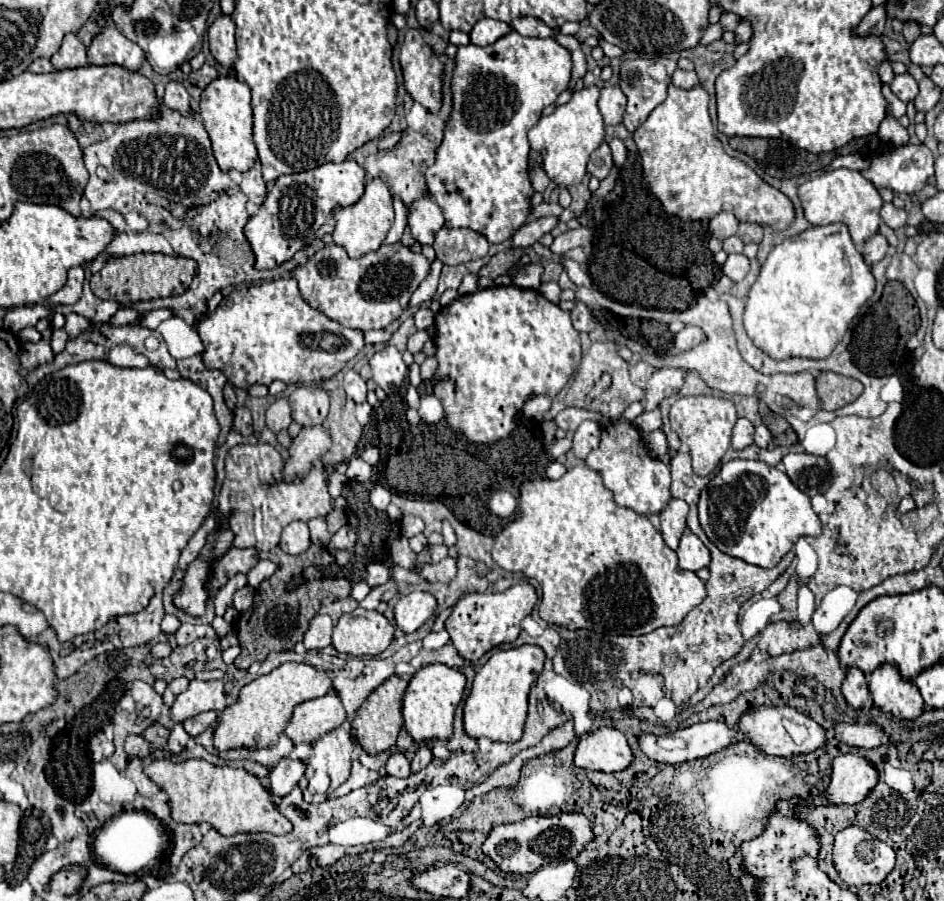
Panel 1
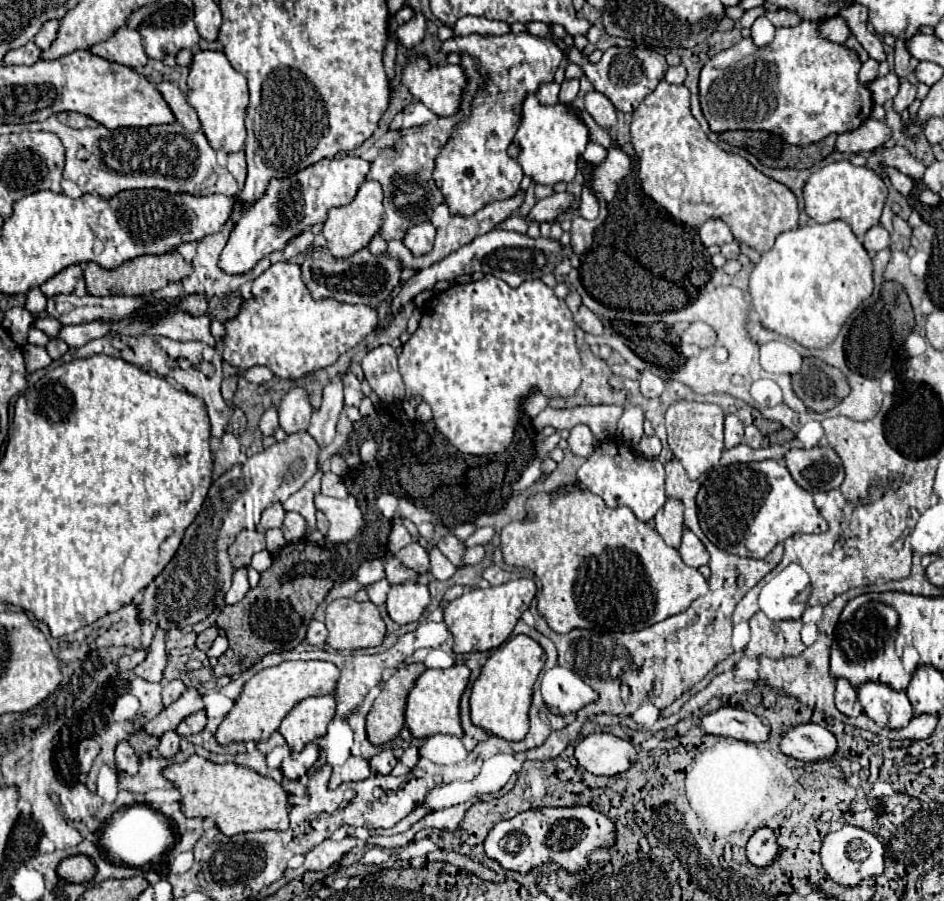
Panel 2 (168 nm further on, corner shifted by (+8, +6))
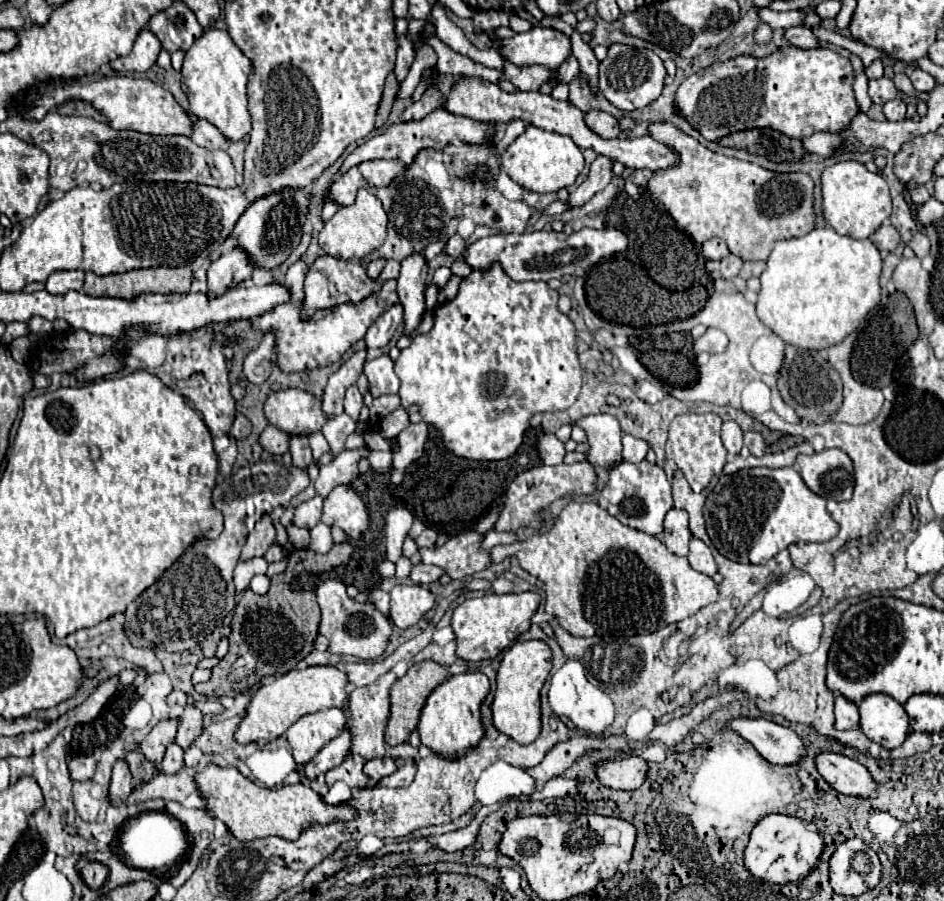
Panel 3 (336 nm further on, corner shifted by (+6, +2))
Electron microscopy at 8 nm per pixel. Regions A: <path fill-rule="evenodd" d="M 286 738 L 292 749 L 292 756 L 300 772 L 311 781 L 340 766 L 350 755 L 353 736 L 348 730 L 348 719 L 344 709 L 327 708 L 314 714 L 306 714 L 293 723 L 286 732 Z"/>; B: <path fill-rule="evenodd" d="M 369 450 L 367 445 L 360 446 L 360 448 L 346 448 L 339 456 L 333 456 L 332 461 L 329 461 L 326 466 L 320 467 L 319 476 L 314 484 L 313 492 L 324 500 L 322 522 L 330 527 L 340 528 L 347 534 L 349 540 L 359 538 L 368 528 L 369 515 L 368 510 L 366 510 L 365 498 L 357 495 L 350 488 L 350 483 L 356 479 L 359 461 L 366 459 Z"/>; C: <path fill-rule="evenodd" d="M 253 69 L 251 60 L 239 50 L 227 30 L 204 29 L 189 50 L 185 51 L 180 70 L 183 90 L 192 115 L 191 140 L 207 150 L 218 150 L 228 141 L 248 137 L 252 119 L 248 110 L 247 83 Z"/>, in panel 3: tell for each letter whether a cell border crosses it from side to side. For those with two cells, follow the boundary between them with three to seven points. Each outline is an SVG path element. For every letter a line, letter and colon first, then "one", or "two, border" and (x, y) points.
A: two, border (347, 727), (323, 747), (299, 768)
B: two, border (349, 485), (338, 484), (324, 500)
C: two, border (192, 117), (203, 118), (212, 123), (227, 141)

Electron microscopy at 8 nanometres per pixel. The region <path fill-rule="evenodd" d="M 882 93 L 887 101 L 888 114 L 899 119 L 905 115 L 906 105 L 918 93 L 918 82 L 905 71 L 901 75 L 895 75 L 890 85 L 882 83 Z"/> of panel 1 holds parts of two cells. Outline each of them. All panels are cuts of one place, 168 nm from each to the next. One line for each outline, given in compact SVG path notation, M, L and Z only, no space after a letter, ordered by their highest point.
M907 71L901 75L895 75L893 81L890 83L891 91L893 94L905 102L907 105L914 100L916 93L918 93L918 82L908 74Z
M882 83L882 93L884 94L885 101L887 101L888 114L891 114L895 119L899 119L905 115L905 102L902 102L902 100L899 100L899 98L893 94L890 85Z

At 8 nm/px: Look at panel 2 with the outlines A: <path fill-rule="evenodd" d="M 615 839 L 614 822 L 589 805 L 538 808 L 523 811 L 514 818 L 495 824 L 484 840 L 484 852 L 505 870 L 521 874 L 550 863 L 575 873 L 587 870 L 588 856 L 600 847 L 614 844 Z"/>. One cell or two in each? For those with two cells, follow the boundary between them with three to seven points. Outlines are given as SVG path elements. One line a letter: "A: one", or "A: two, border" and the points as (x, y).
A: one

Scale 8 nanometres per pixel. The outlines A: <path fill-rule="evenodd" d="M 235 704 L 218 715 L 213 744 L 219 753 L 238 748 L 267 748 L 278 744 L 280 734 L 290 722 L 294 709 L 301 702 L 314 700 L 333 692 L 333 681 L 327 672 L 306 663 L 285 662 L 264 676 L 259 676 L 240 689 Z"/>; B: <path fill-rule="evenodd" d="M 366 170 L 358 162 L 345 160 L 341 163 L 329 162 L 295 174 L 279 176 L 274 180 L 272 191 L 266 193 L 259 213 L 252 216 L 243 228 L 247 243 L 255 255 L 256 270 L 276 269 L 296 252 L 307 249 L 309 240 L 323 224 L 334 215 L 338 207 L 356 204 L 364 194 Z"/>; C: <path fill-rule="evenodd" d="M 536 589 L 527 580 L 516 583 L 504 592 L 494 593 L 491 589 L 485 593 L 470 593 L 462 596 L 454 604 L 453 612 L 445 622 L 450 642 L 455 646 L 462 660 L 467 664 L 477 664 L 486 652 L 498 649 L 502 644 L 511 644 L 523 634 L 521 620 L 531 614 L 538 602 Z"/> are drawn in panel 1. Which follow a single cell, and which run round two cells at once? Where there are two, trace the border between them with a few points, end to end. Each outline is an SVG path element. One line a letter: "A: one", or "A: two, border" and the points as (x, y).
A: one
B: one
C: one

